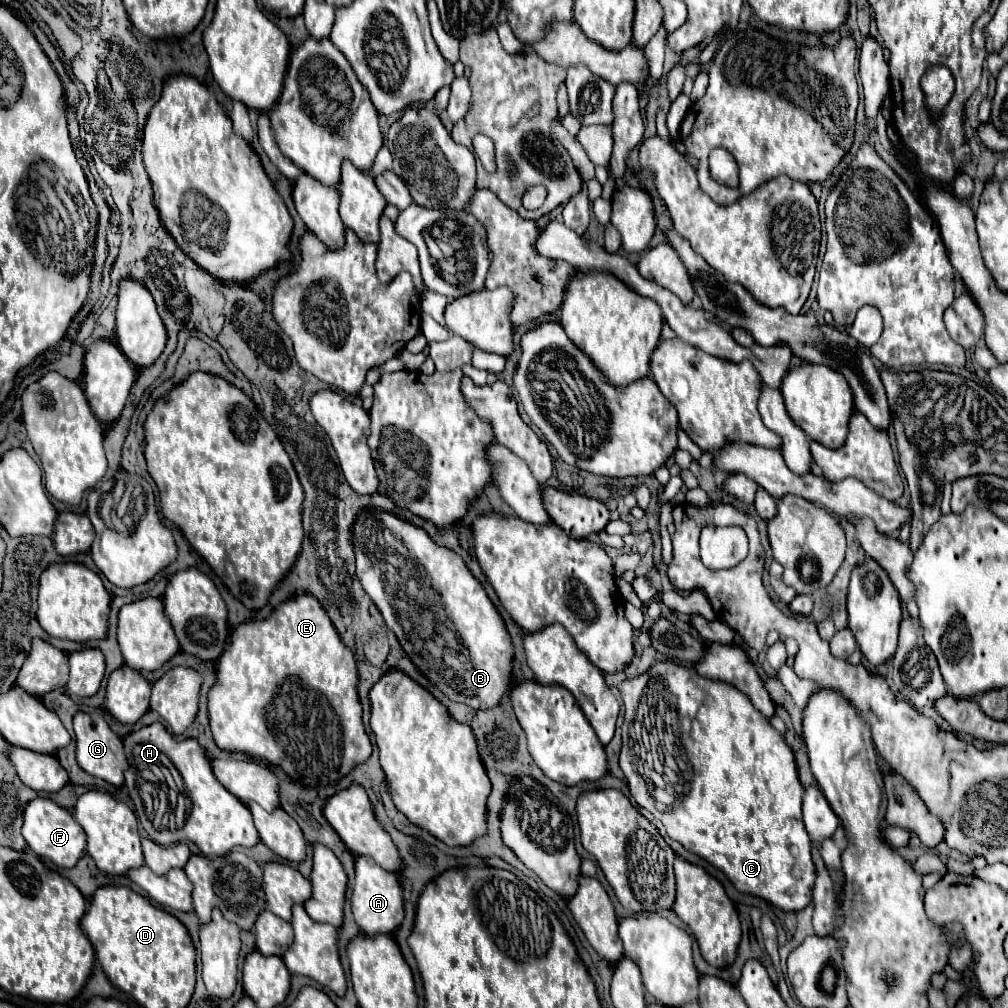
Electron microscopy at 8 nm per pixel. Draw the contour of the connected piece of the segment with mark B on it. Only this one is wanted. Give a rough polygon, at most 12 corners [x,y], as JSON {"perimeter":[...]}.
{"perimeter":[[383,510],[357,576],[449,700],[497,706],[503,618],[465,562]]}

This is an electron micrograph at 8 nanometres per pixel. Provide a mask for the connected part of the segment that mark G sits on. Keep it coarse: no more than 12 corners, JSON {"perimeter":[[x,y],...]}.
{"perimeter":[[95,712],[73,718],[79,766],[123,784],[121,738]]}

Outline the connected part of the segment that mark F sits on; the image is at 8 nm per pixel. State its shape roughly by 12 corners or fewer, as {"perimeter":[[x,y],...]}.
{"perimeter":[[49,798],[25,808],[23,836],[41,858],[73,868],[87,834]]}

